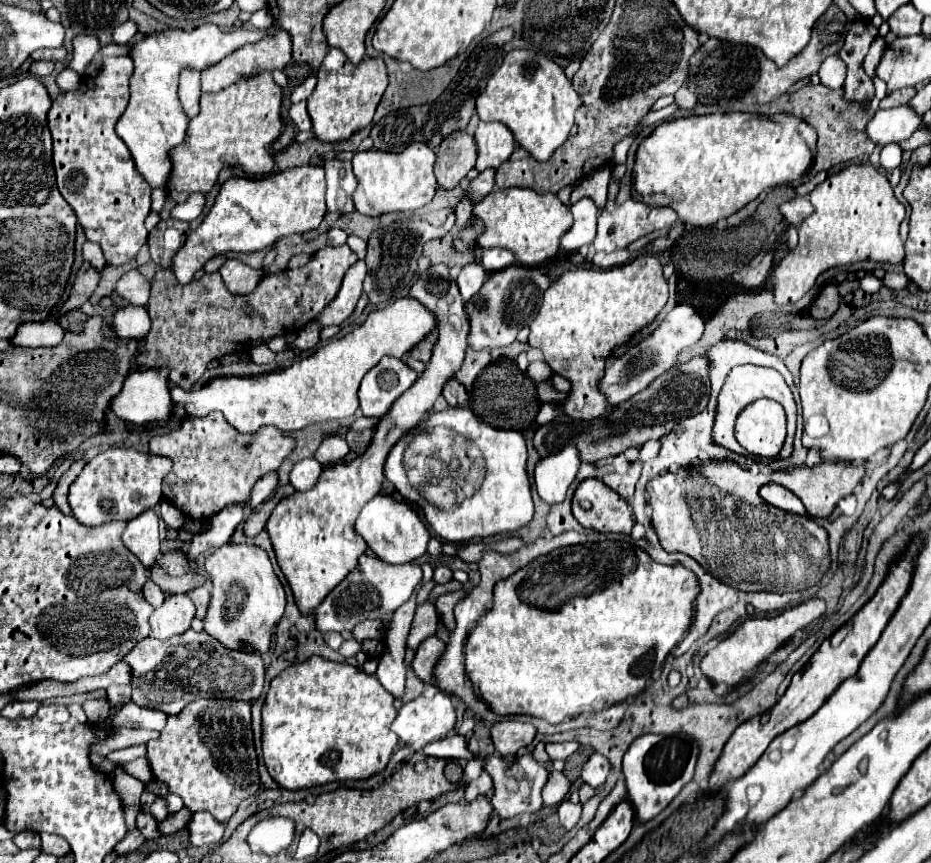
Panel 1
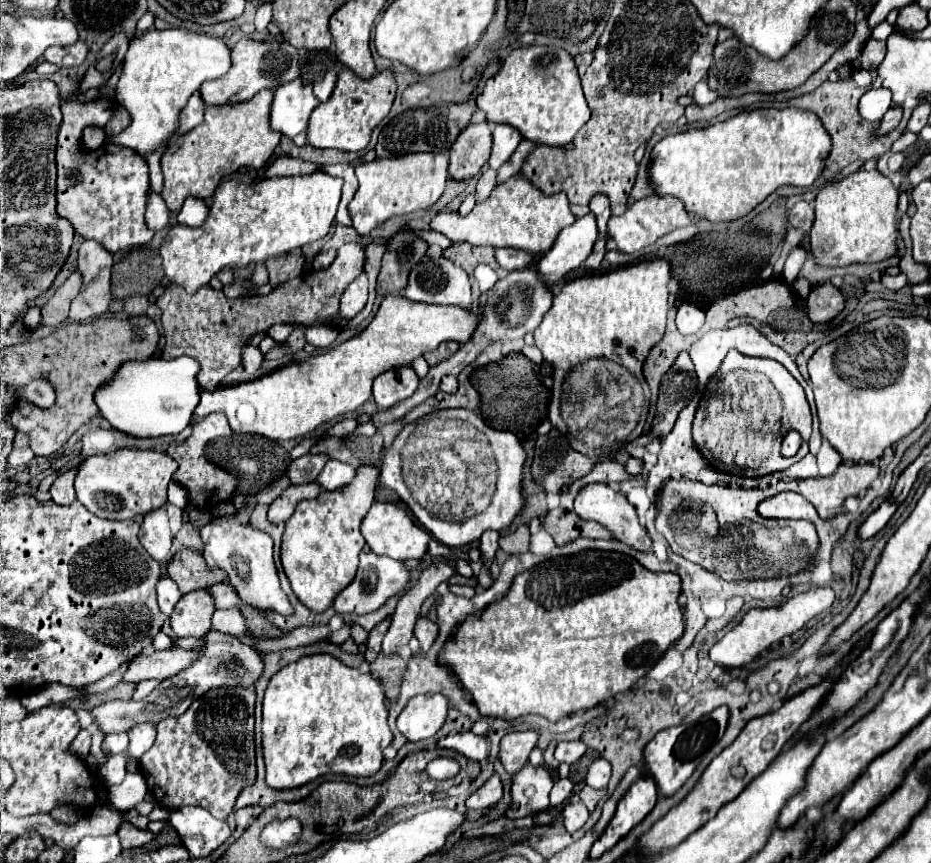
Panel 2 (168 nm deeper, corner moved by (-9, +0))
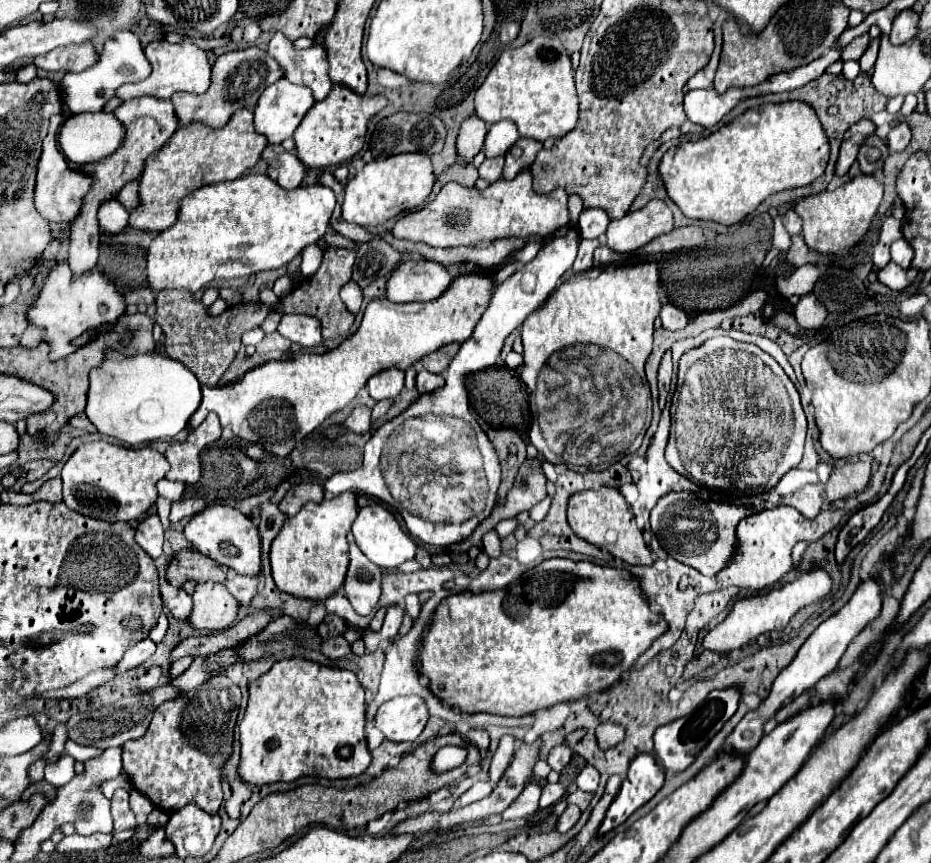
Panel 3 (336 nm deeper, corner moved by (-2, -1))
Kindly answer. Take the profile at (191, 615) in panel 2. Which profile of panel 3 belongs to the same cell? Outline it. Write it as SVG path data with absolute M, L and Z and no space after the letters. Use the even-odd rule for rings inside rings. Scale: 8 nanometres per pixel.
M201 582L193 594L193 612L189 622L201 630L225 630L233 624L241 604L219 582Z

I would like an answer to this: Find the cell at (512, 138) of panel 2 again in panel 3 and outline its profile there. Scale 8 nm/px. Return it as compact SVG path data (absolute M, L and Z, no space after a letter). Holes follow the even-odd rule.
M501 120L501 122L493 124L493 126L489 128L487 136L485 136L485 144L483 144L485 156L487 156L487 158L501 156L501 154L505 154L517 140L519 140L519 132L517 132L515 122L511 122L511 120Z

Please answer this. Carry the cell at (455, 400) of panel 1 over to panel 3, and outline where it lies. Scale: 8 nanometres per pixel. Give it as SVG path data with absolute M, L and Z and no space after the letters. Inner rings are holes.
M419 370L419 374L417 374L417 390L419 390L419 394L425 394L425 392L431 392L431 390L435 390L435 388L439 388L439 386L443 386L443 376L441 374L431 374L431 372L427 372L427 370Z

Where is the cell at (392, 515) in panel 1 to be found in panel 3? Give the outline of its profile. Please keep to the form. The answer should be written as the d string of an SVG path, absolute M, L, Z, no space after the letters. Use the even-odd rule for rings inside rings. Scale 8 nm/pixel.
M369 504L365 508L359 510L355 522L353 522L353 534L355 534L355 542L357 546L363 550L363 554L377 564L379 568L395 568L401 566L403 562L411 560L415 556L415 542L413 538L401 530L399 522L395 520L395 516L383 508L381 504Z

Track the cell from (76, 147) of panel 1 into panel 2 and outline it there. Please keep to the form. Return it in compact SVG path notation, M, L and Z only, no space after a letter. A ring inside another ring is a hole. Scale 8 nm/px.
M98 97L94 101L78 101L78 99L68 99L62 103L62 125L58 131L58 147L56 147L56 167L58 167L58 213L66 219L72 221L74 229L84 237L84 239L94 239L100 245L104 245L110 253L118 251L130 251L134 247L148 245L154 237L154 231L146 227L144 221L144 211L150 195L150 177L148 177L148 165L138 153L134 153L128 147L100 147L98 151L86 153L80 151L80 141L82 133L86 127L100 127L104 129L106 123L110 121L114 111L114 101L110 97Z

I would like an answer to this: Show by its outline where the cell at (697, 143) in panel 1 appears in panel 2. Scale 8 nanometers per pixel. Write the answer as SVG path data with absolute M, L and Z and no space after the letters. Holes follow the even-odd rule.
M754 109L738 113L722 123L704 129L688 129L658 141L652 149L650 181L656 195L678 197L688 213L710 223L736 221L746 217L758 203L782 185L810 187L824 169L830 153L830 135L814 113L800 109Z

